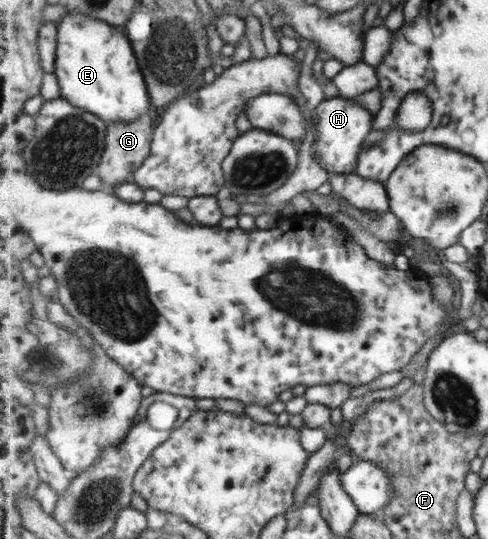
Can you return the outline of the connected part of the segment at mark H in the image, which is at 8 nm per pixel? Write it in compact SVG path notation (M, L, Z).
M341 95L323 99L313 113L318 118L316 141L312 144L314 158L330 173L356 171L362 148L365 145L373 145L372 140L379 132L374 128L376 116L351 98L343 98Z

